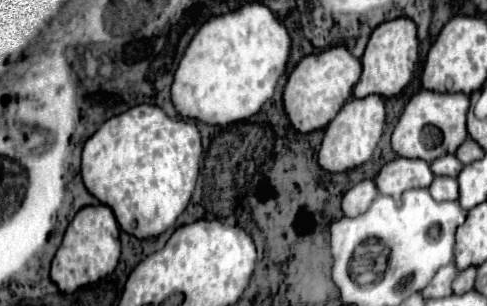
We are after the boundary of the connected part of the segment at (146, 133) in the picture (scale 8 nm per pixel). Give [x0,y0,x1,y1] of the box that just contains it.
[81,104,203,240]

